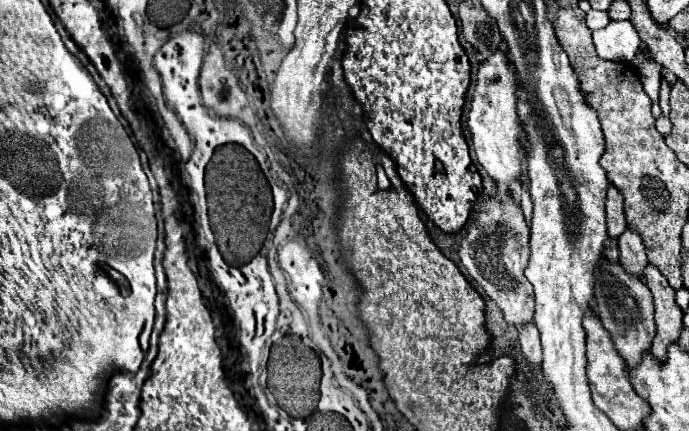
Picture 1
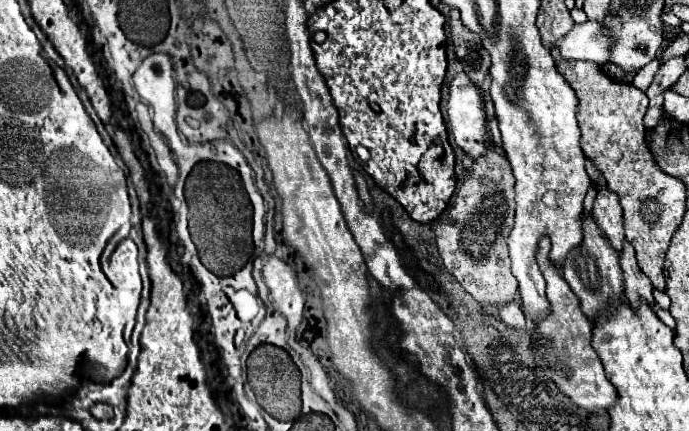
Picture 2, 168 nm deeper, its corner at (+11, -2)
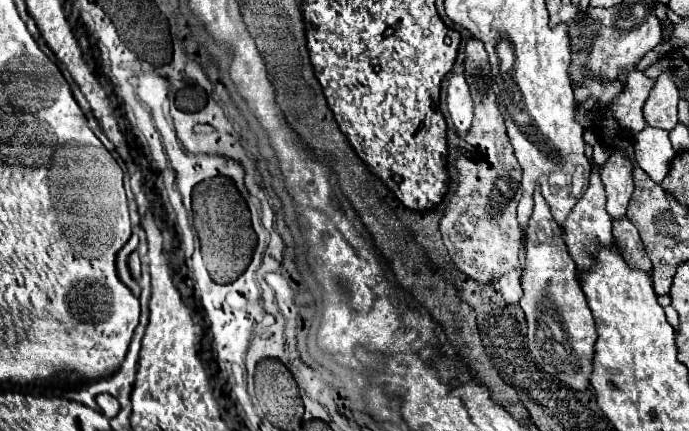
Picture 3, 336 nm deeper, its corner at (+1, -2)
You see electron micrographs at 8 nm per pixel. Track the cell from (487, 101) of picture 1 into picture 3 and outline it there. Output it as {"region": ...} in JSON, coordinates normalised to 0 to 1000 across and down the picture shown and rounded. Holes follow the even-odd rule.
{"region":[[[657,169],[649,188],[649,258],[663,299],[663,313],[678,313],[678,295],[684,295],[684,220],[669,169]]]}

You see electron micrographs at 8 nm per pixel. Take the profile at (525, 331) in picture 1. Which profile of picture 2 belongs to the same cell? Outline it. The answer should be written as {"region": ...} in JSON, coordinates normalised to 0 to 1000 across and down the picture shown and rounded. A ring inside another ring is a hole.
{"region":[[[739,703],[733,712],[724,712],[724,731],[736,749],[736,759],[742,759],[747,768],[762,768],[762,731],[759,731],[753,703]]]}

